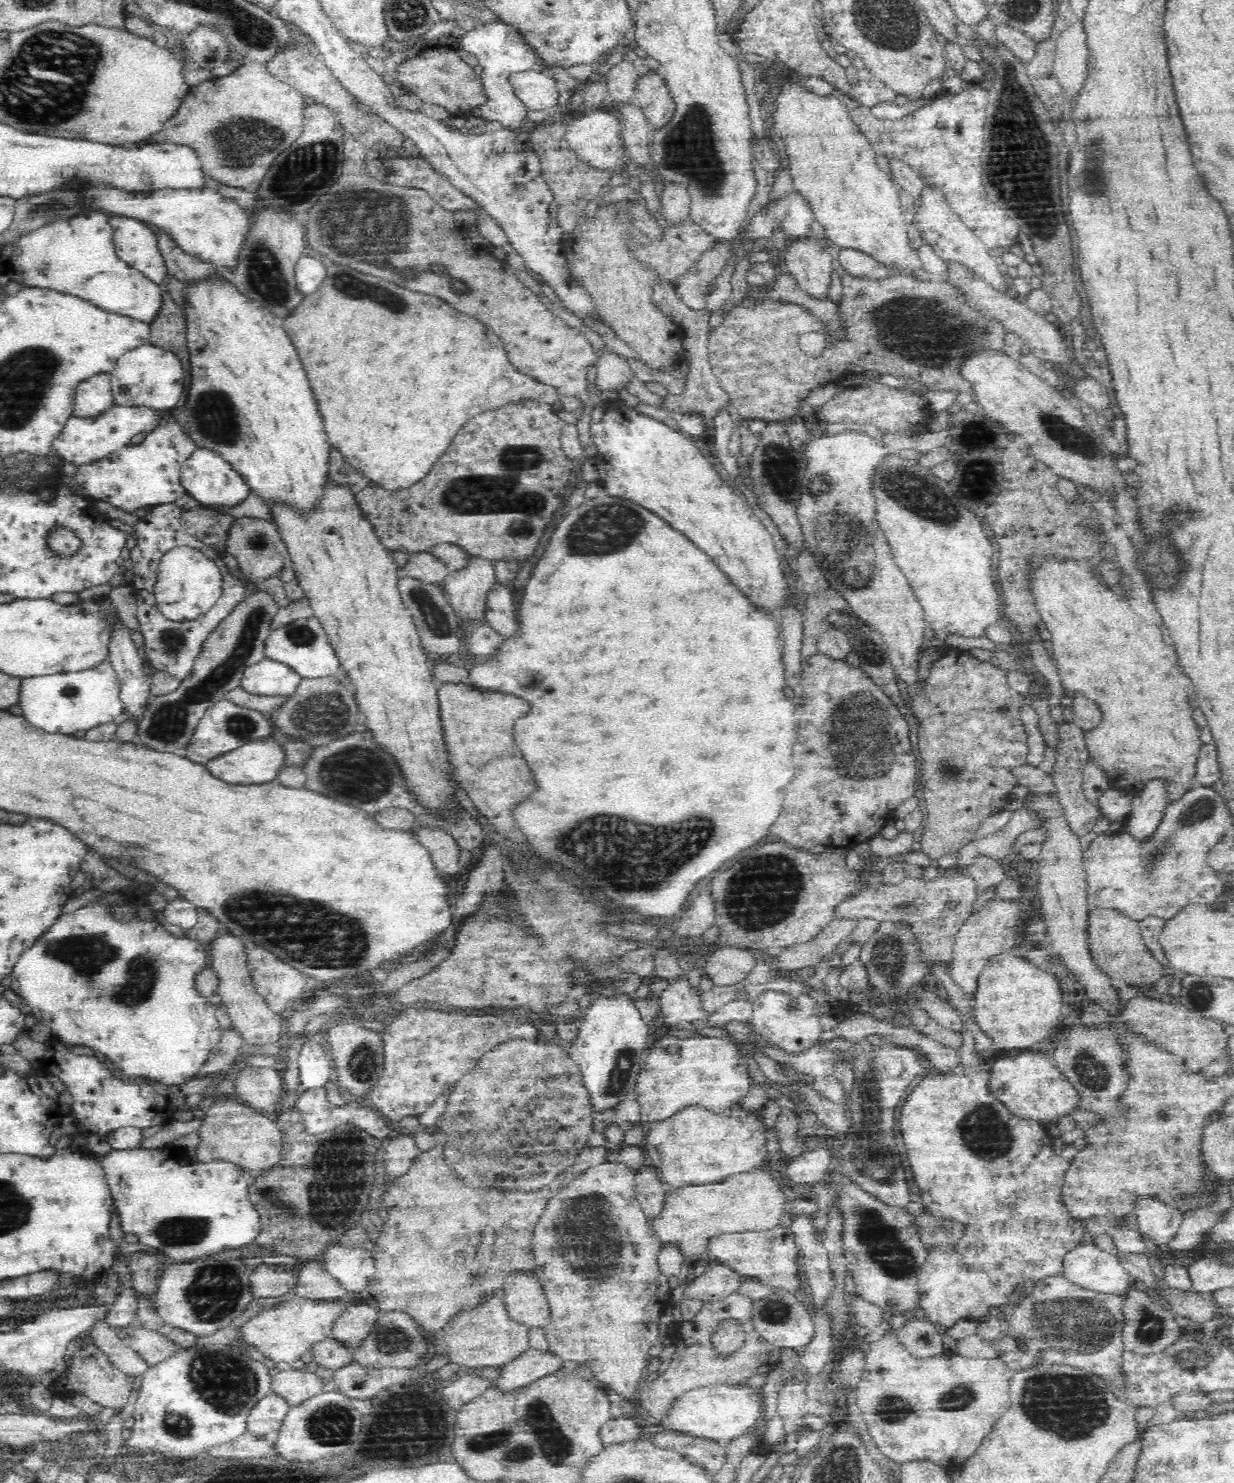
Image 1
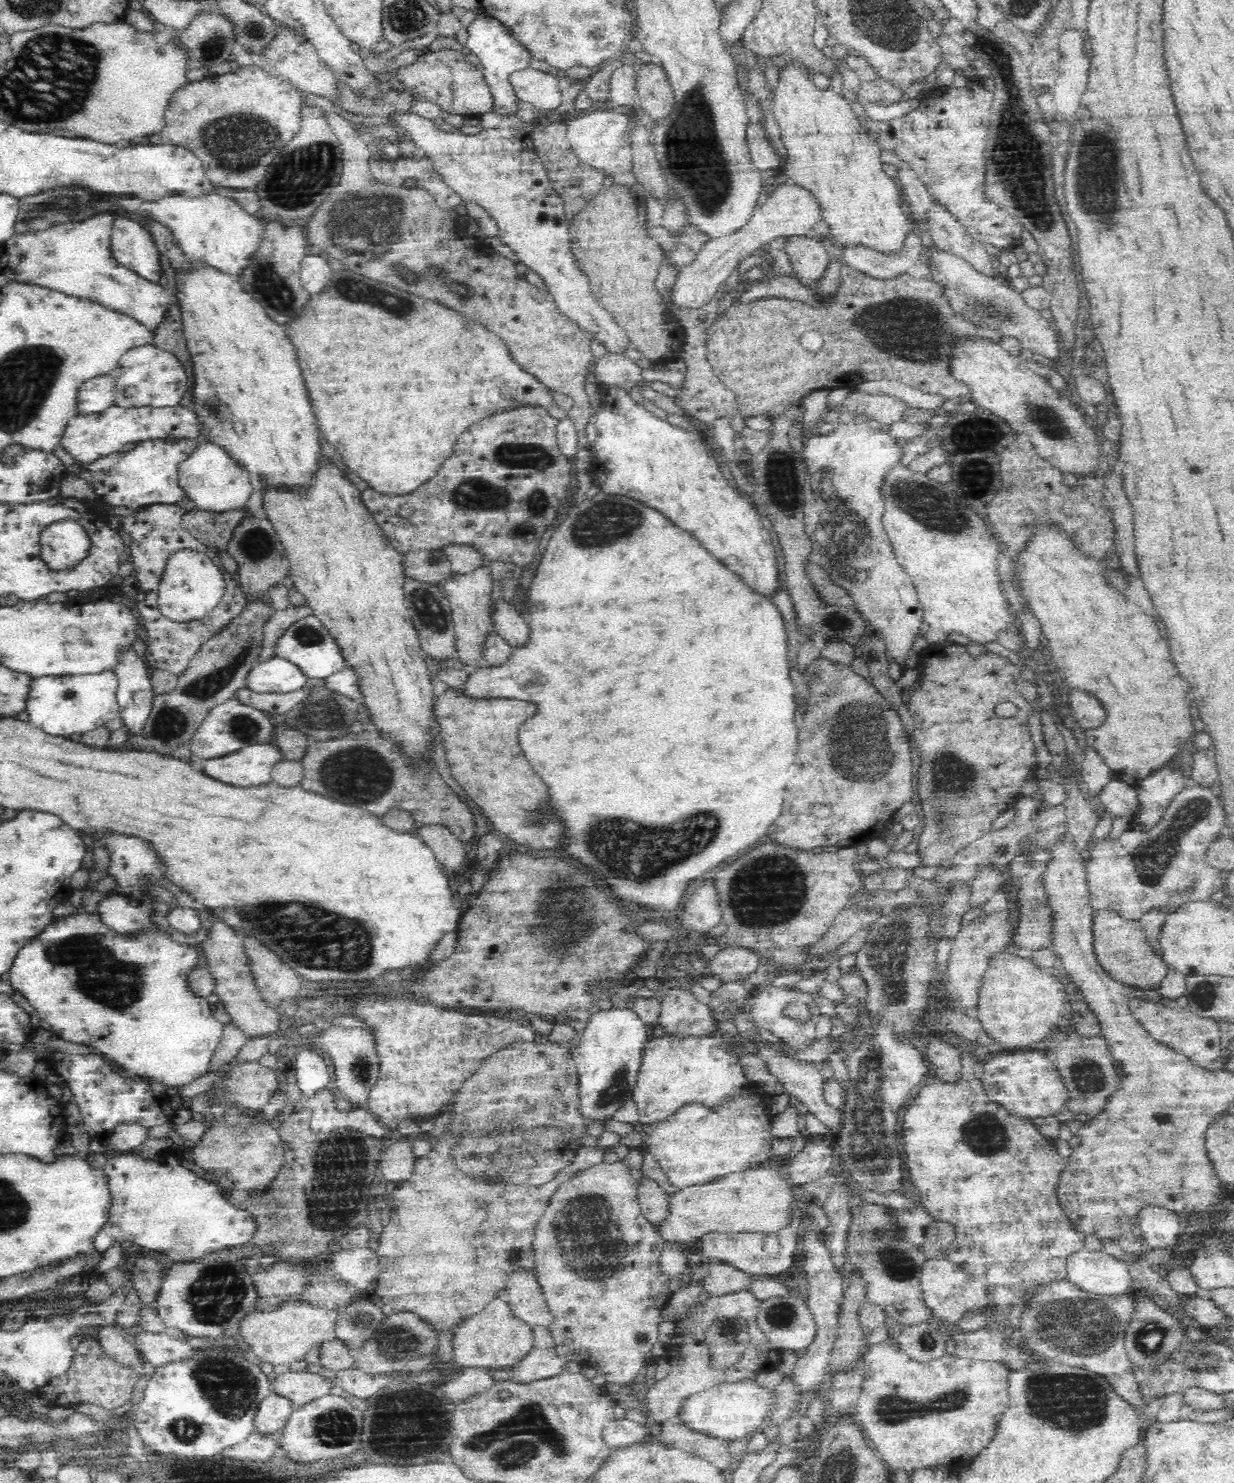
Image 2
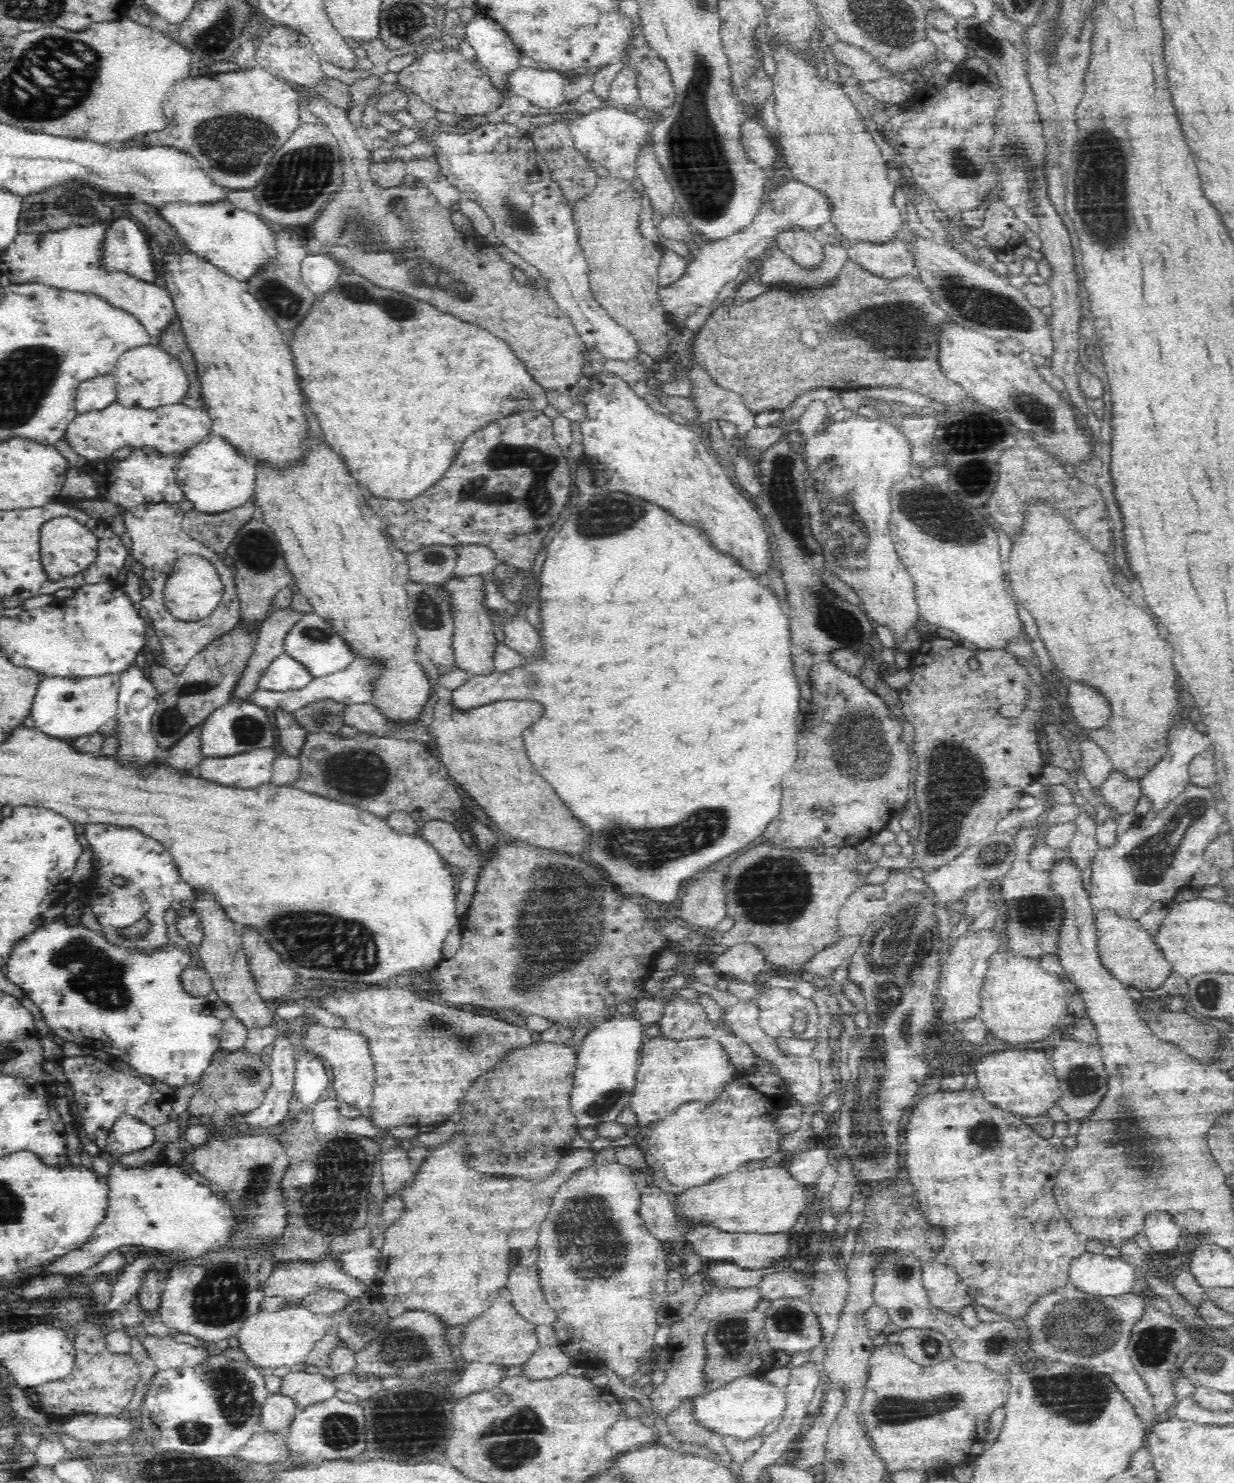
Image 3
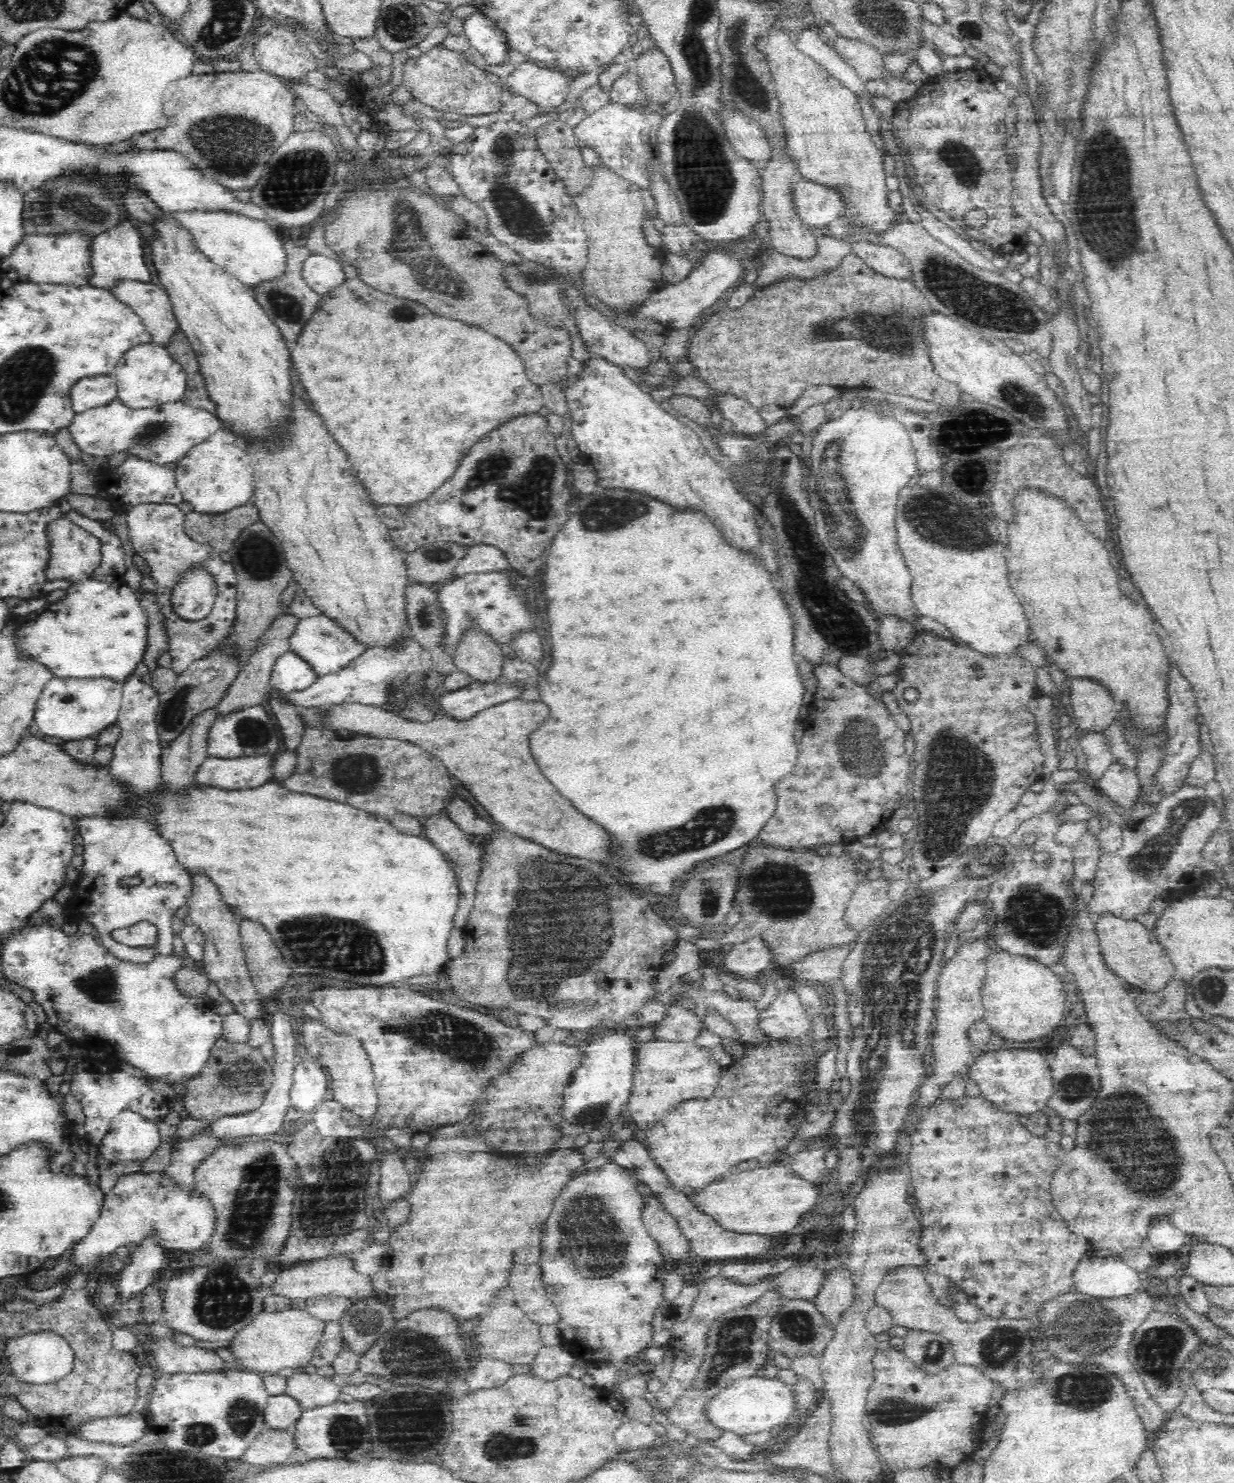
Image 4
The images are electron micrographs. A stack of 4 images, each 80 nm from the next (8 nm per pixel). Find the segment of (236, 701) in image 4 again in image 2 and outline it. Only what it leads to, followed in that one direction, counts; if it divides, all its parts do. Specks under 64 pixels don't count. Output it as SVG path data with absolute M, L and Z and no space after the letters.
M290 605L288 609L274 612L272 618L264 626L264 642L262 642L262 652L260 661L268 660L273 656L273 646L275 640L297 620L302 620L313 615L313 611L308 605Z

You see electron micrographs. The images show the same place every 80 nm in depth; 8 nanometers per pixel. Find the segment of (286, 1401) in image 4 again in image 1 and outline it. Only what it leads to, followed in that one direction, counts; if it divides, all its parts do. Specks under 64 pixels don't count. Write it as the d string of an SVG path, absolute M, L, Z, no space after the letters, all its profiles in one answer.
M270 1392L256 1402L246 1415L246 1433L264 1438L266 1434L278 1431L288 1407L289 1404L281 1396Z

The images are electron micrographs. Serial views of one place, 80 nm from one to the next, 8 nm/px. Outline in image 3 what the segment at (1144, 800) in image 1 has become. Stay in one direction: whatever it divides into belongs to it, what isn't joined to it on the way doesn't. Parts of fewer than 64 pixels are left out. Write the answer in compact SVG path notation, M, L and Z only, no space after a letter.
M1192 726L1190 728L1184 728L1184 730L1172 728L1167 744L1169 746L1167 756L1162 758L1146 776L1143 776L1139 780L1141 793L1150 800L1150 810L1153 814L1164 812L1164 808L1179 794L1184 792L1186 786L1191 783L1189 781L1189 762L1194 756L1198 756L1198 754L1202 754L1202 752L1211 748L1210 738L1194 730Z

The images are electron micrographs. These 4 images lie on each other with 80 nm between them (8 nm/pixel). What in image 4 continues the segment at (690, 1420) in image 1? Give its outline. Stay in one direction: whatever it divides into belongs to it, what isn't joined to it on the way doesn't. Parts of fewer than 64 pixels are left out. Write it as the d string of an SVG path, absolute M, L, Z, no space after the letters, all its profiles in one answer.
M754 1375L735 1380L728 1388L713 1396L703 1405L703 1415L722 1432L731 1432L740 1438L757 1433L781 1430L793 1409L791 1387L780 1379Z

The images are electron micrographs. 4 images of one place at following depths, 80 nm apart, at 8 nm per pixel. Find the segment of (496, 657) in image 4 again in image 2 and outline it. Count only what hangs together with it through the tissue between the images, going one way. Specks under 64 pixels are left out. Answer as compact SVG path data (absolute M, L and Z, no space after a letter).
M488 564L479 566L470 572L456 573L440 584L447 595L456 631L456 650L460 662L465 668L472 669L485 666L481 660L482 644L488 632L494 632L491 621L491 604L493 602L494 577Z

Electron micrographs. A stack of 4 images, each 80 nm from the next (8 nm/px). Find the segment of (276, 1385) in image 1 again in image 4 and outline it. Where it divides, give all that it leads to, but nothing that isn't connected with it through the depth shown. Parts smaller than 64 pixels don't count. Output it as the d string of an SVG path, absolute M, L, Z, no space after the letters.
M320 1372L294 1373L286 1380L285 1393L295 1398L302 1411L318 1405L330 1404L338 1401L340 1386L332 1377L321 1376Z

